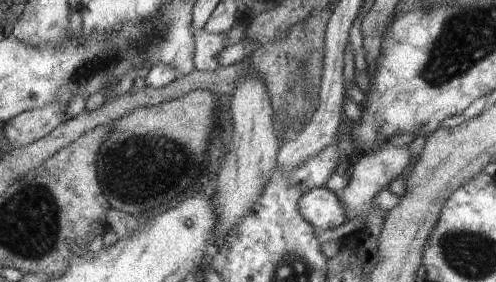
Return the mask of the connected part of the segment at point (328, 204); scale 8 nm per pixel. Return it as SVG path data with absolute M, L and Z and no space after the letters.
M324 185L305 192L298 199L298 210L303 219L316 229L333 229L347 221L336 192L329 191Z

